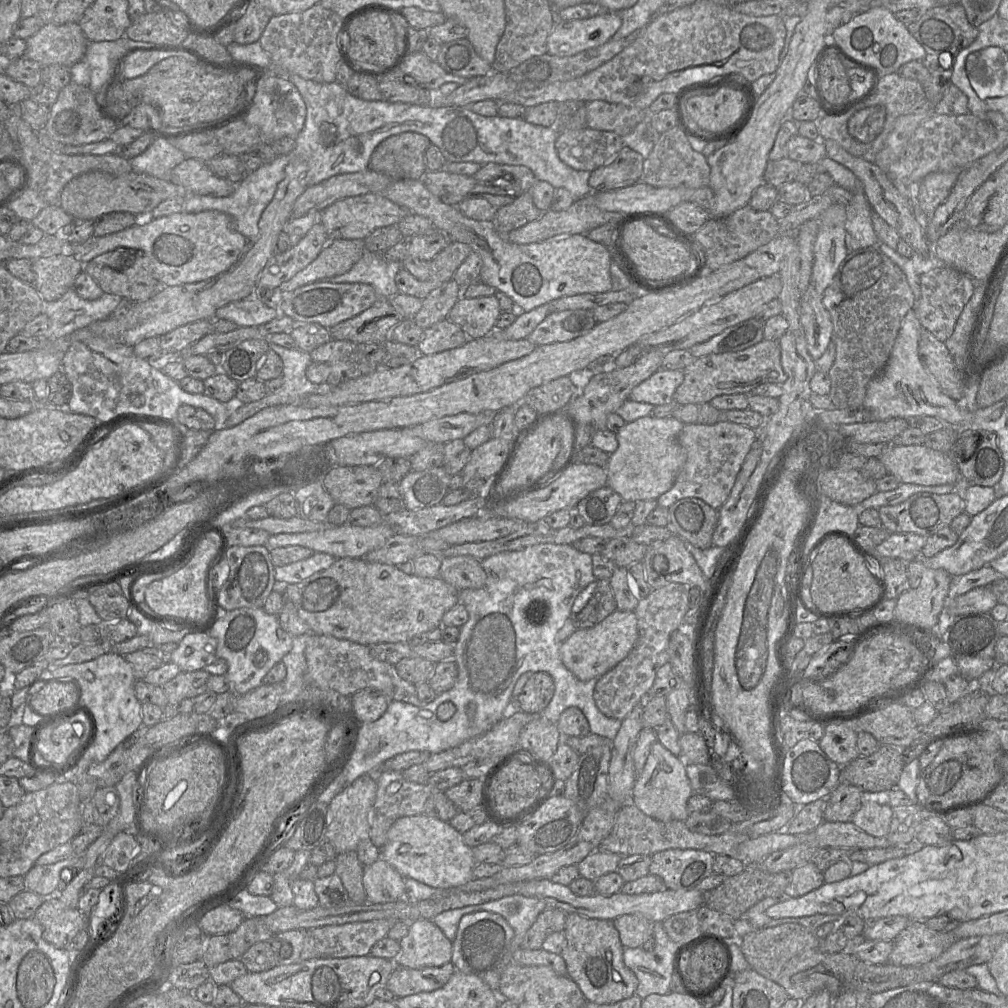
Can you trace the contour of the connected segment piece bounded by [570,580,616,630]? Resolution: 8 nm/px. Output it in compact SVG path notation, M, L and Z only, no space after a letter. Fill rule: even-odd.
M596 580L596 589L585 605L577 614L570 615L576 630L591 628L601 622L616 610L609 580Z

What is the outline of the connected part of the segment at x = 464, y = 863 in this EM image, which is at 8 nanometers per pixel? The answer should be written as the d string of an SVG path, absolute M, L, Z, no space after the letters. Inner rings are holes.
M424 813L400 817L387 831L380 857L404 878L412 878L438 890L448 890L474 878L476 864L472 847L464 842L462 834L449 822Z

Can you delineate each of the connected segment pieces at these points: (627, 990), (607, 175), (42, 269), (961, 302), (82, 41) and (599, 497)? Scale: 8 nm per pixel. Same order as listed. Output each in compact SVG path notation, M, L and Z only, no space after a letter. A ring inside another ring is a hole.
M566 914L563 933L564 946L560 955L566 963L566 975L576 983L587 1002L613 1004L635 994L638 980L624 964L623 946L612 920Z
M623 146L607 164L590 172L591 192L606 192L633 185L642 178L643 157Z
M52 255L32 260L35 288L44 302L59 299L73 287L84 264L75 255Z
M953 267L936 268L924 273L920 278L921 294L918 301L914 299L914 311L923 329L931 332L938 340L945 342L953 333L955 324L963 311L963 308L970 300L974 289L975 281L968 275Z
M50 22L26 39L24 56L42 67L61 65L70 68L84 58L88 43L78 23Z
M604 486L589 493L575 508L585 524L600 526L610 522L621 502L621 497L615 491Z

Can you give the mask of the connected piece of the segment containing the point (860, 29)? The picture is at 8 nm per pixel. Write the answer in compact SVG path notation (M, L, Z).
M883 5L869 7L837 27L831 34L830 42L854 58L872 65L882 75L897 73L902 65L910 61L923 61L926 57L925 50L909 33L907 26Z

